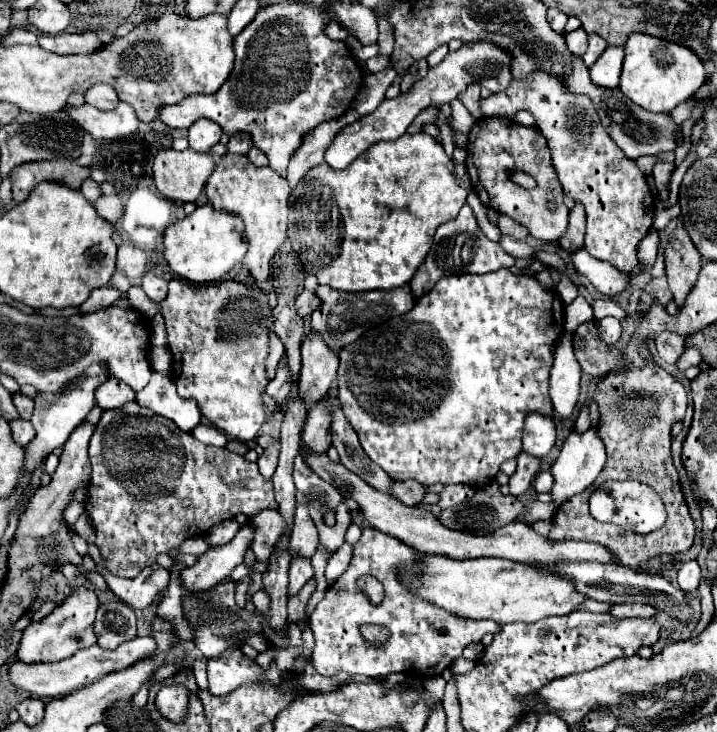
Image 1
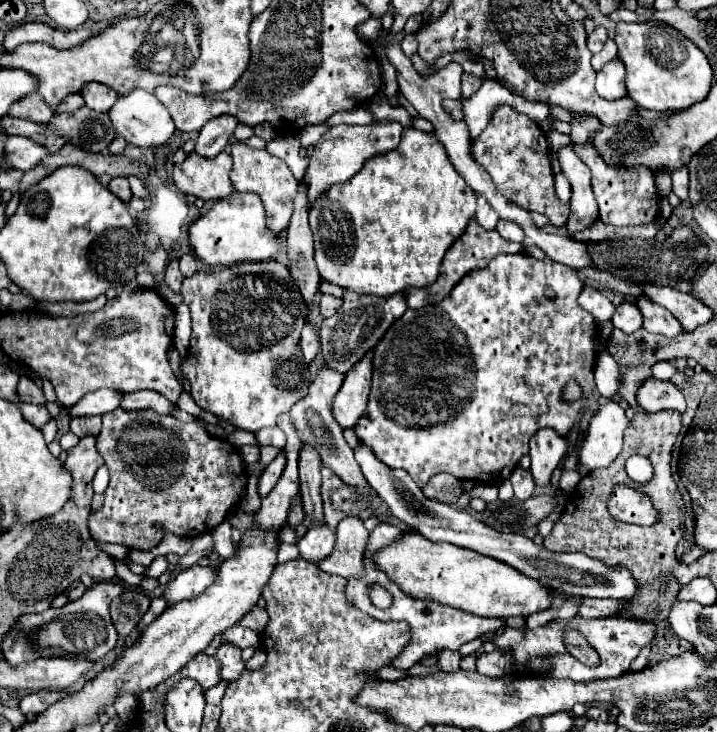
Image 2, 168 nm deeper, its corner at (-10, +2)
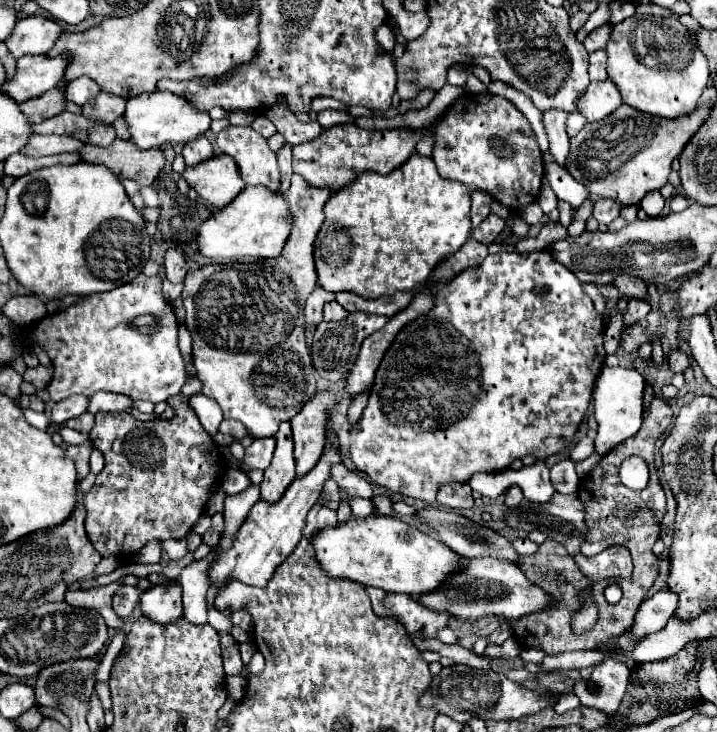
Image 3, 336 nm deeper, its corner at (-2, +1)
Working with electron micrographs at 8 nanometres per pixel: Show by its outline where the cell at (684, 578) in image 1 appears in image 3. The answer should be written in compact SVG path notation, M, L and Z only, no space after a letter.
M659 591L653 597L645 599L635 615L631 635L635 641L641 641L647 635L661 631L677 607L677 597L671 591Z

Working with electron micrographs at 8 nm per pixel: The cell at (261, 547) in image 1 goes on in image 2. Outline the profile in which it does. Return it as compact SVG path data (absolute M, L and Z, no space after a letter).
M289 414L279 416L277 426L285 432L287 436L287 444L285 444L285 452L287 452L287 466L277 482L277 486L263 498L261 510L255 514L255 524L259 524L259 528L267 530L275 530L275 528L283 528L287 522L287 510L289 504L295 496L295 492L299 490L299 476L297 476L297 462L299 462L299 452L301 452L301 442L291 426Z

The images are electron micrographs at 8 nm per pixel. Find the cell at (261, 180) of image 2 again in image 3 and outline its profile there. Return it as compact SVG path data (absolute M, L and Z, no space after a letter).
M227 127L217 135L217 147L231 155L247 183L261 183L271 191L279 191L279 165L267 139L251 127Z

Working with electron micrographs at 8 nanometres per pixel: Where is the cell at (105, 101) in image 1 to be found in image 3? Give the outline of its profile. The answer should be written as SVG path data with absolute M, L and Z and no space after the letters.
M77 77L77 79L73 79L73 81L69 81L65 85L67 101L77 103L77 105L85 105L93 97L97 97L99 91L101 91L99 85L93 79L89 79L89 77Z

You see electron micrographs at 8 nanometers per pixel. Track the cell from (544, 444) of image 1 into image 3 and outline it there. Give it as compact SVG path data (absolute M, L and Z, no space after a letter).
M541 459L531 467L523 467L519 471L507 471L507 487L509 481L515 481L523 489L523 495L533 503L547 503L555 495L545 461Z

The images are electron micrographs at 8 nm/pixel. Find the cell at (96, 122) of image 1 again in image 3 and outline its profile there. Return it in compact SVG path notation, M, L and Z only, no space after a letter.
M163 91L131 97L127 101L125 119L129 123L131 141L135 145L139 145L141 149L161 147L163 143L183 143L183 141L187 143L191 139L205 135L209 131L209 123L211 123L211 117L207 111L193 107L191 103L187 103L183 97L179 97L175 93L163 93Z

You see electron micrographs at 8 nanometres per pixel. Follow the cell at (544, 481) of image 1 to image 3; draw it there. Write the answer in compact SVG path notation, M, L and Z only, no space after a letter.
M569 459L559 461L557 465L553 465L551 483L559 493L575 493L577 485L579 485L579 477L575 473L575 465Z

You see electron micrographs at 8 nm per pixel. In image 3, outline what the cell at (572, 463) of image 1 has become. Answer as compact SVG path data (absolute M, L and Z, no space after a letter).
M603 367L595 391L593 391L593 405L595 405L595 419L599 423L595 447L599 455L607 455L615 445L621 441L627 441L633 437L643 421L643 387L645 379L637 369L625 369L625 367Z

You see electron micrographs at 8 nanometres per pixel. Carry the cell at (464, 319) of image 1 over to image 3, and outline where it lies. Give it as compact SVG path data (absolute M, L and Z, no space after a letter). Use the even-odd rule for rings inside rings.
M503 251L489 255L479 267L465 269L463 273L455 273L447 285L439 285L435 295L435 307L407 325L403 333L397 335L389 353L383 357L375 383L371 387L369 403L361 415L361 419L351 429L351 459L359 471L363 471L373 483L385 487L391 493L401 493L405 497L421 499L425 503L433 503L437 491L445 483L467 483L475 473L497 473L507 469L515 459L523 459L525 455L533 455L537 459L547 459L555 453L565 451L579 425L589 413L591 395L595 387L595 379L605 363L603 349L603 331L605 317L595 311L593 301L583 293L581 281L561 263L551 259L549 253L517 253ZM535 287L547 287L545 293L535 293Z

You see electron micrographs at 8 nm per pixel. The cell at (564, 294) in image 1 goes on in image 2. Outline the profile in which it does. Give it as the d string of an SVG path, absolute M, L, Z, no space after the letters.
M585 284L585 290L579 294L579 306L583 310L591 312L597 322L609 320L613 316L613 312L615 312L615 304L589 284Z

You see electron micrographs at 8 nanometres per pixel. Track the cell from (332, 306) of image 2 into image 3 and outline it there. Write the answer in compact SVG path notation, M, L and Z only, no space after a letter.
M331 301L325 305L323 309L323 321L341 321L343 317L347 317L349 313L337 303L337 301Z

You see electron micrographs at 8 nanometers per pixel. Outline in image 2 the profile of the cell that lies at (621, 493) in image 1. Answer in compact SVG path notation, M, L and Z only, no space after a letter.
M619 484L609 500L607 500L609 514L627 524L636 524L640 526L651 526L659 522L659 512L651 504L651 498L635 488Z

